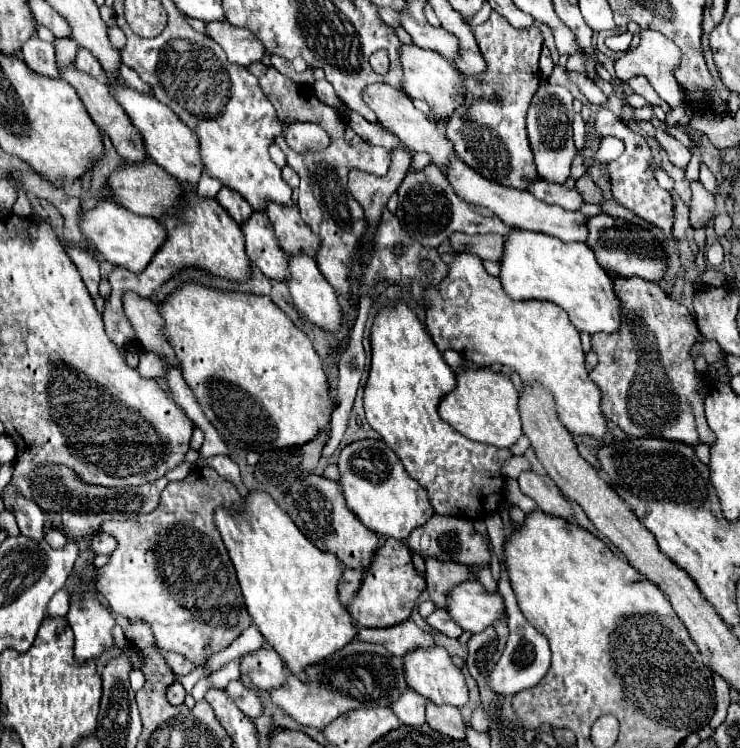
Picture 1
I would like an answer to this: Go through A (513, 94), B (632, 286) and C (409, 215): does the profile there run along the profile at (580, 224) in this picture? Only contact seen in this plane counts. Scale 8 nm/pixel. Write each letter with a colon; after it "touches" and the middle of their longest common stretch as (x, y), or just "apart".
A: touches (488, 178)
B: apart
C: touches (473, 203)

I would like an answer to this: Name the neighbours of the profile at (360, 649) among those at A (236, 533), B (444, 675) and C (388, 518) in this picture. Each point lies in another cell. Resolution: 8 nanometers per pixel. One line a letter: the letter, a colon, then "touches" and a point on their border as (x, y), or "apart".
A: touches (316, 664)
B: touches (405, 675)
C: apart

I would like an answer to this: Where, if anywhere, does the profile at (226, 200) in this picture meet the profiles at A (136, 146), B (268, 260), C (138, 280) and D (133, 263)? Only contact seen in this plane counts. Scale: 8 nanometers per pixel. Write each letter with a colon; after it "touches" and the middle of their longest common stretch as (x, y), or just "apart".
A: apart
B: touches (247, 219)
C: touches (226, 212)
D: apart

